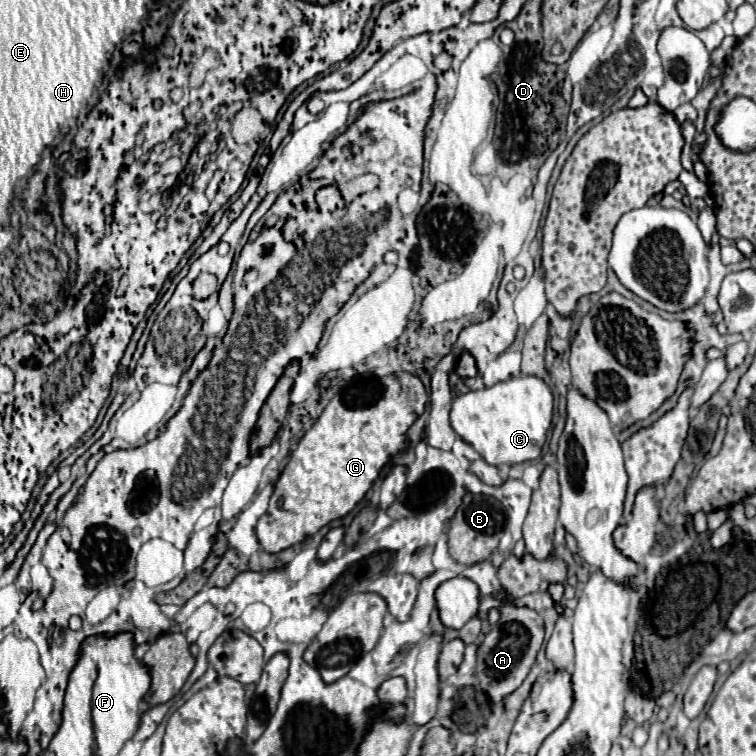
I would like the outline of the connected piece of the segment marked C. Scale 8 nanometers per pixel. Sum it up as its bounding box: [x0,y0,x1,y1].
[451,377,553,465]

